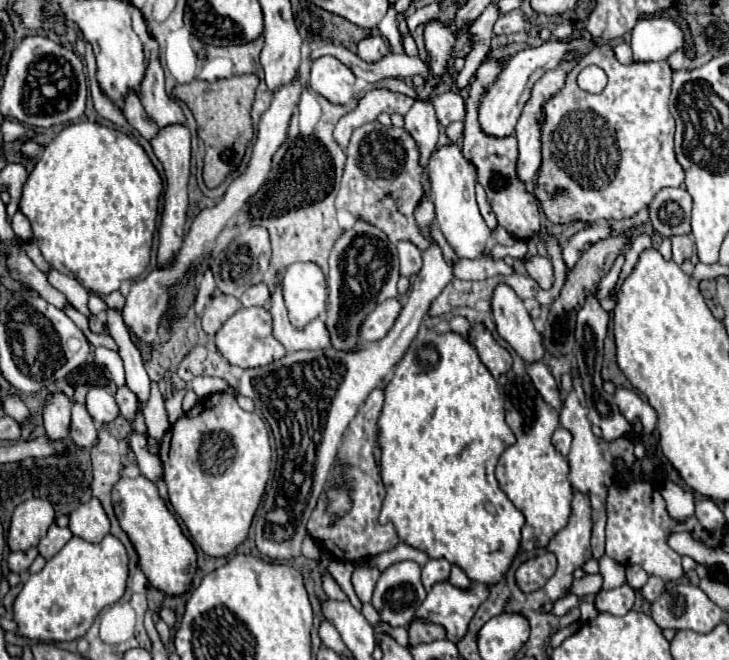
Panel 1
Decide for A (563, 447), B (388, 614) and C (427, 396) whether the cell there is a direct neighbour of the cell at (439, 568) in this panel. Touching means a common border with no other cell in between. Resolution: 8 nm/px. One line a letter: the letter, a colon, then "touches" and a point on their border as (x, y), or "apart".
A: apart
B: touches (421, 580)
C: touches (442, 558)

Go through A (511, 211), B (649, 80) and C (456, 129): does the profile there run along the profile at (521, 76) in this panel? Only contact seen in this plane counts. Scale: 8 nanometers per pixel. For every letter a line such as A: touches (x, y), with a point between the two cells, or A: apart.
A: touches (477, 113)
B: touches (590, 49)
C: apart

